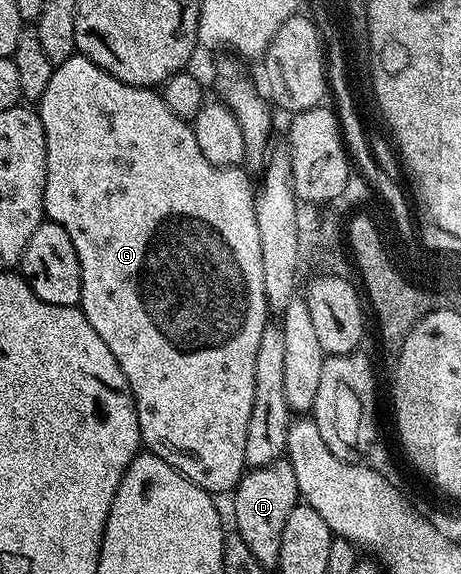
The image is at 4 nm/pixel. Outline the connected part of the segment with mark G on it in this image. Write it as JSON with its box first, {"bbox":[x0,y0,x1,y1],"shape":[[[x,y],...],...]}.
{"bbox":[39,53,270,493],"shape":[[[74,53],[71,58],[62,63],[56,64],[51,73],[51,81],[47,89],[43,89],[39,100],[39,114],[43,133],[45,134],[45,214],[48,222],[63,225],[67,229],[67,237],[71,237],[71,245],[75,245],[75,253],[79,253],[79,269],[81,270],[81,312],[91,321],[91,329],[103,337],[107,349],[115,353],[115,361],[119,361],[119,369],[123,369],[123,377],[127,377],[129,388],[133,394],[133,400],[137,406],[137,420],[141,430],[142,444],[147,448],[148,454],[157,455],[167,465],[176,467],[179,473],[183,473],[195,485],[199,485],[204,491],[218,493],[217,491],[232,492],[236,488],[237,482],[247,470],[245,461],[245,450],[247,449],[247,421],[251,421],[251,401],[255,401],[255,353],[259,353],[259,337],[263,337],[263,329],[270,318],[269,302],[265,299],[263,289],[263,253],[259,250],[259,225],[257,224],[257,208],[255,206],[255,183],[249,180],[249,175],[241,167],[216,167],[203,157],[203,152],[199,150],[198,143],[195,142],[195,133],[192,126],[186,120],[181,119],[171,109],[167,109],[167,101],[156,90],[147,87],[136,87],[127,85],[115,77],[111,77],[99,65],[95,65],[85,55]]]}

